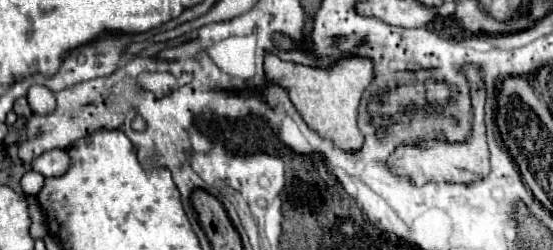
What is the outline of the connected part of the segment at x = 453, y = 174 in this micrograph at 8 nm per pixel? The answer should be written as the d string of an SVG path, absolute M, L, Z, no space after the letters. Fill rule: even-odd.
M465 66L465 74L471 82L471 100L475 108L473 136L465 144L445 144L445 142L423 142L421 146L401 146L393 154L391 168L399 174L407 174L415 184L425 184L429 180L447 180L447 182L471 182L489 174L489 152L485 140L483 124L483 104L485 104L485 86L481 74L473 66Z

